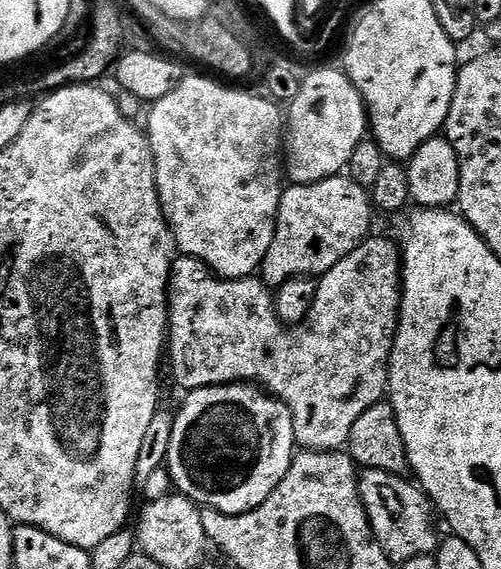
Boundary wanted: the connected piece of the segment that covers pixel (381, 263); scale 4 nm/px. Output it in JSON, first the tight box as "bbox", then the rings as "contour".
{"bbox":[169,234,401,452],"contour":[[[378,234],[358,244],[345,258],[341,258],[341,262],[337,262],[337,266],[333,266],[333,270],[323,275],[317,284],[313,310],[309,310],[302,324],[294,326],[285,326],[283,321],[276,316],[272,289],[264,284],[262,279],[246,276],[243,280],[224,280],[222,276],[216,276],[205,262],[192,256],[180,255],[171,265],[169,281],[169,364],[171,360],[171,372],[183,390],[210,388],[217,384],[254,382],[258,387],[269,390],[270,395],[276,396],[293,414],[295,443],[300,449],[309,452],[338,452],[347,448],[347,439],[353,422],[357,422],[357,418],[361,418],[365,410],[380,403],[388,391],[387,374],[391,363],[391,348],[395,344],[395,332],[399,329],[400,303],[401,248],[398,243],[395,245],[393,241],[386,240]]]}

